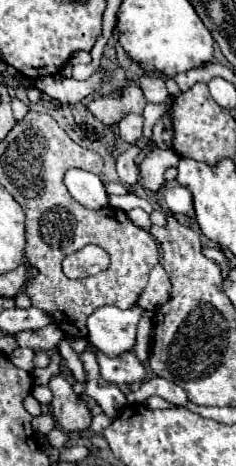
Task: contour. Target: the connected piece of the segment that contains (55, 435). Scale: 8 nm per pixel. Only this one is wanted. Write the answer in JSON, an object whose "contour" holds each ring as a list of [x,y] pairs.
{"contour":[[[57,427],[57,429],[53,429],[47,437],[49,437],[49,443],[51,443],[55,449],[63,449],[63,447],[65,447],[65,443],[69,441],[67,433],[63,433],[59,427]]]}

